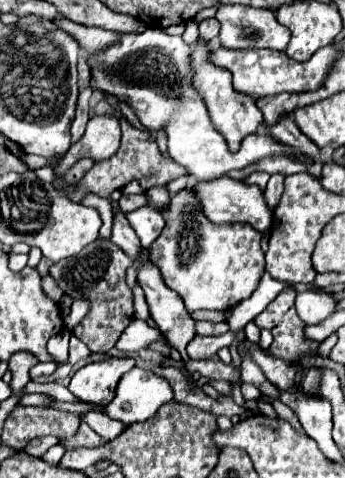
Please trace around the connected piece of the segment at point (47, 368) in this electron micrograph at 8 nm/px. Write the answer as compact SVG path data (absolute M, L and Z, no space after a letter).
M37 363L29 369L29 375L31 375L31 379L37 379L39 375L51 375L55 369L57 369L55 363Z

